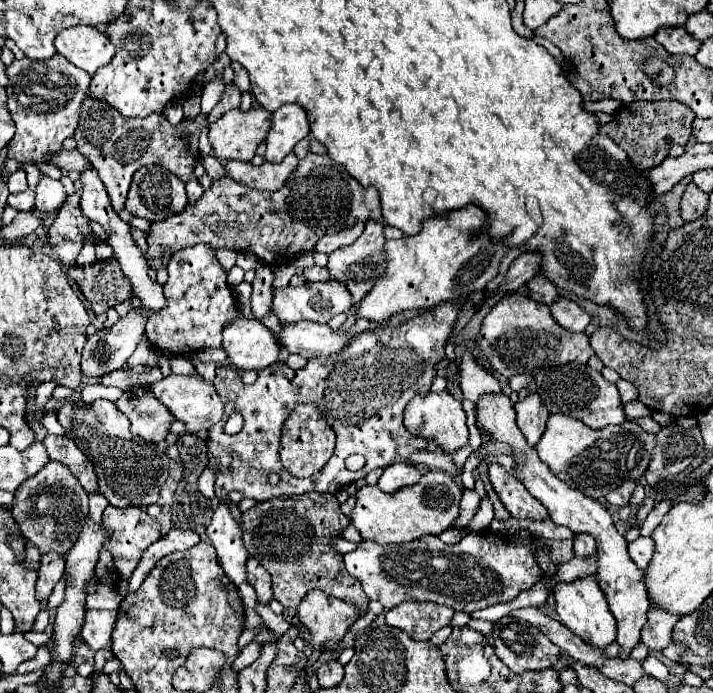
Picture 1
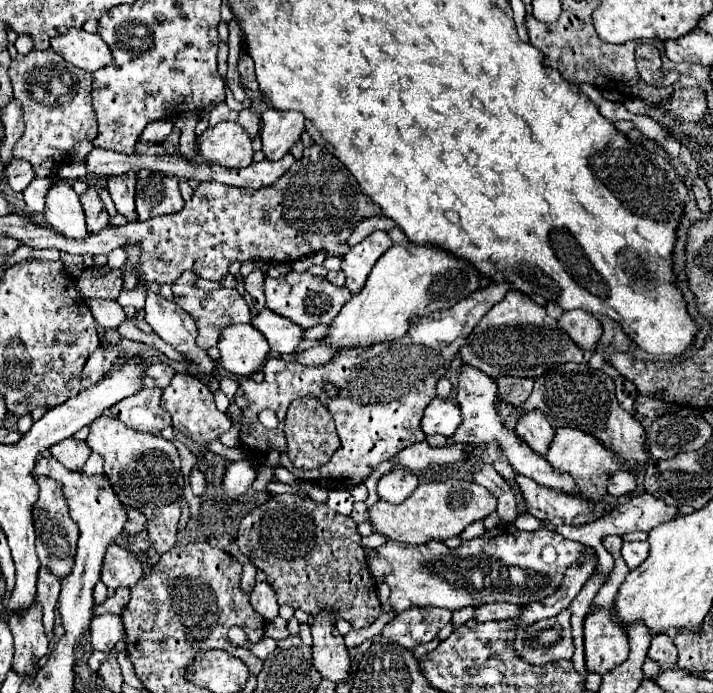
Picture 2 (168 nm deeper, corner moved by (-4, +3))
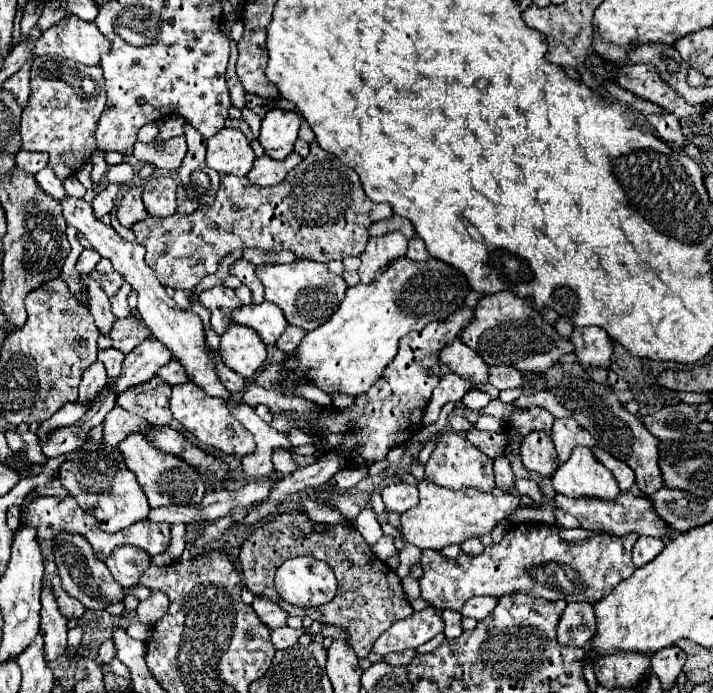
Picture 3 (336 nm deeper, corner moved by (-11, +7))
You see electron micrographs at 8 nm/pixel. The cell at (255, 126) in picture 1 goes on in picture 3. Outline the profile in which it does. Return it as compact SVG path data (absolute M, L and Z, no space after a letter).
M223 128L207 140L207 166L217 172L247 176L253 160L253 148L237 128Z

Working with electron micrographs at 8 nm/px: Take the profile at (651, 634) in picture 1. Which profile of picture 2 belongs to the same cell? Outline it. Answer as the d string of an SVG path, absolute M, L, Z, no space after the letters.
M668 634L652 636L650 650L648 650L648 658L656 660L660 664L676 664L678 652L676 652L676 646L674 646L672 638Z

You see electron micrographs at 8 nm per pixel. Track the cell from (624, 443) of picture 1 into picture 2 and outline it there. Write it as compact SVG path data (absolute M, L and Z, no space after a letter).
M558 428L556 430L554 440L548 448L546 460L556 470L568 472L576 480L576 486L580 488L582 496L588 496L590 500L602 500L602 496L606 494L606 486L610 480L608 472L626 470L624 462L620 462L620 458L610 448L604 448L604 444L600 444L600 440L596 440L594 436L588 436L586 432L576 430L576 428Z

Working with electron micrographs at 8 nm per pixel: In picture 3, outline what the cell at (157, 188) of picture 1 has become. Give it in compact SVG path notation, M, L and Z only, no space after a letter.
M153 176L143 184L143 202L151 216L171 216L177 210L175 202L175 190L177 184L171 176Z

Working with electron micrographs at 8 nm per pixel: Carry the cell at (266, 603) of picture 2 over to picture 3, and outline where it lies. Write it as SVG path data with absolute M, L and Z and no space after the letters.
M255 598L253 610L255 610L255 614L259 616L259 620L261 620L269 630L275 630L275 628L279 628L279 626L285 626L287 616L289 616L283 608L279 608L275 602L271 602L271 600L267 600L267 598Z

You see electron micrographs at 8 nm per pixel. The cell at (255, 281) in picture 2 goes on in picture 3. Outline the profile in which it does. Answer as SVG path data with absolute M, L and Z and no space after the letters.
M239 258L237 262L233 262L231 266L231 276L237 276L241 280L241 284L245 284L251 294L253 294L253 304L263 302L263 284L257 280L255 276L255 266L249 264L247 260Z

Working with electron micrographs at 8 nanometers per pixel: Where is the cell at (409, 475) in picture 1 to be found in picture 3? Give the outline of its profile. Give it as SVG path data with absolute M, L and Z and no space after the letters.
M405 482L389 484L387 488L383 488L381 496L385 502L385 510L395 512L395 514L403 514L419 502L417 488L413 484L405 484Z

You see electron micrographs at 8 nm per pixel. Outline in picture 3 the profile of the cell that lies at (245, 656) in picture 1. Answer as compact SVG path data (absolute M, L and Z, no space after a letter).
M283 626L283 628L277 628L271 632L271 640L275 644L275 648L279 650L285 650L285 648L291 648L293 644L297 644L297 640L305 634L305 628L289 628L289 626Z

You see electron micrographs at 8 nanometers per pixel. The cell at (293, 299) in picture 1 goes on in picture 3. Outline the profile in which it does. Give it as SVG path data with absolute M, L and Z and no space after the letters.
M295 260L293 264L261 264L255 268L257 278L265 286L265 300L277 304L291 326L303 330L315 330L327 322L327 318L339 308L347 284L341 276L329 272L327 264L315 260Z

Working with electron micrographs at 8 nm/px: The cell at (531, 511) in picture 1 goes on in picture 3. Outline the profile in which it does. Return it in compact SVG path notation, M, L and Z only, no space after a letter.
M563 494L555 496L555 506L563 512L573 514L585 530L595 530L595 532L609 532L615 536L627 536L627 534L637 534L637 536L655 536L655 538L667 538L671 528L655 516L655 508L651 508L651 500L647 496L633 496L633 494L621 494L615 500L593 500L593 498L567 498Z

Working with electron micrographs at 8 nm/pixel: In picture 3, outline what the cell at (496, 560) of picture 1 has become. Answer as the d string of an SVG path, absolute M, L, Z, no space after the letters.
M541 522L519 524L505 534L501 544L491 544L479 556L467 556L461 552L459 558L447 560L441 556L441 552L423 552L420 596L439 610L461 610L471 596L499 598L511 592L521 592L533 598L595 604L605 598L621 580L635 572L631 562L631 548L635 542L635 534L623 538L595 534L573 544L561 540L555 526Z

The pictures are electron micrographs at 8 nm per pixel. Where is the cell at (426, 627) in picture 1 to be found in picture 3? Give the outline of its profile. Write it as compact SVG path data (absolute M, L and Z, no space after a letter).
M425 608L415 612L413 616L395 622L389 630L385 630L373 646L373 652L379 658L385 658L391 652L413 650L433 636L443 632L443 620L435 608Z

